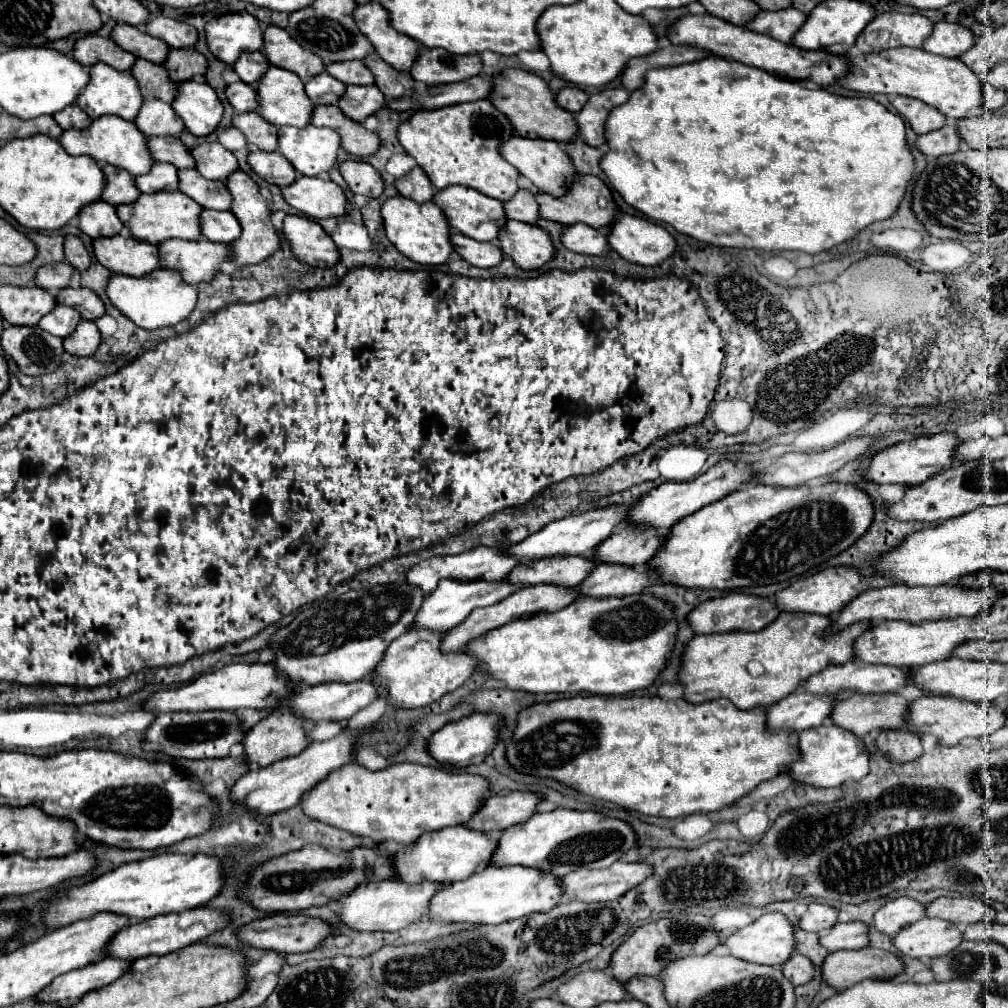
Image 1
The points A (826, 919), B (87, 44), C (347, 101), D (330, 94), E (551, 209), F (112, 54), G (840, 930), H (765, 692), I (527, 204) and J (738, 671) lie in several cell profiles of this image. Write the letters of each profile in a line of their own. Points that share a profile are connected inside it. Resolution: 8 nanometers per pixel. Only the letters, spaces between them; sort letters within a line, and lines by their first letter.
A
B F
C
D
E
G
H J
I

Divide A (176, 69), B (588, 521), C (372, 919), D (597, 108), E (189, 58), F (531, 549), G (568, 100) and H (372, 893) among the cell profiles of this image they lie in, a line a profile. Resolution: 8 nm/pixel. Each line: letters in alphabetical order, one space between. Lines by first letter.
A E
B F
C H
D
G

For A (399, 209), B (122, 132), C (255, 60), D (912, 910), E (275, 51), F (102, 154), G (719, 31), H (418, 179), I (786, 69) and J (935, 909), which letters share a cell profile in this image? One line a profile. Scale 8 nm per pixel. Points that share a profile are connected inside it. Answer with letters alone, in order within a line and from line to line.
A
B F
C
D
E
G I
H
J

